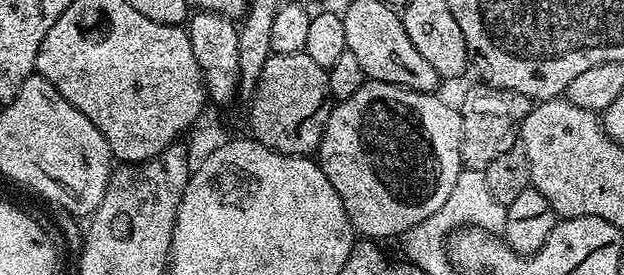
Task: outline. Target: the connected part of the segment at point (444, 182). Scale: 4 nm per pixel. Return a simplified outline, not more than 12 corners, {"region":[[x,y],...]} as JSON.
{"region":[[368,81],[316,162],[350,226],[401,237],[464,169],[462,112]]}

